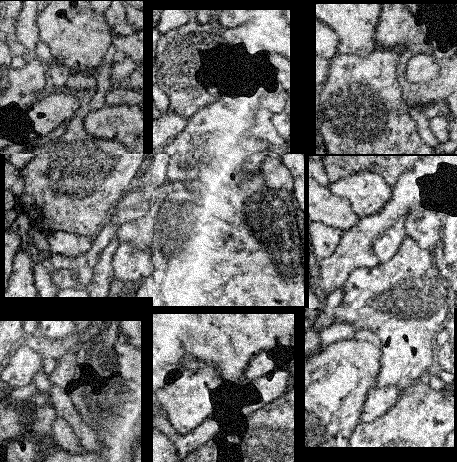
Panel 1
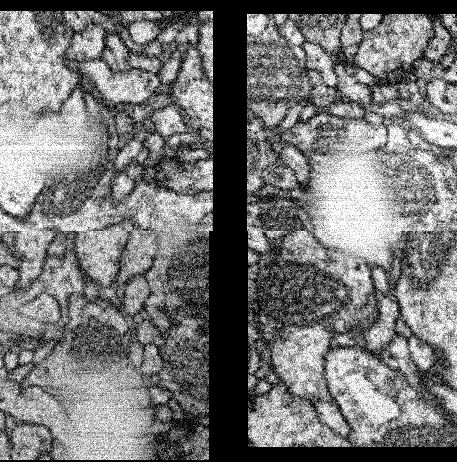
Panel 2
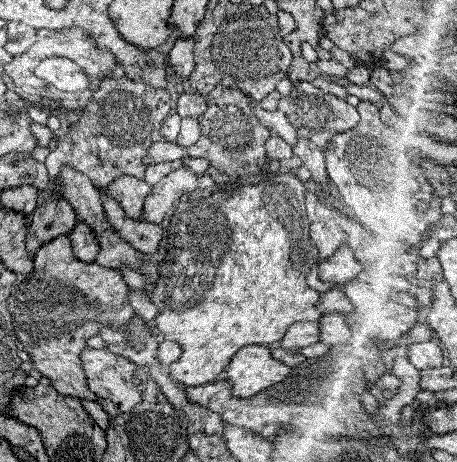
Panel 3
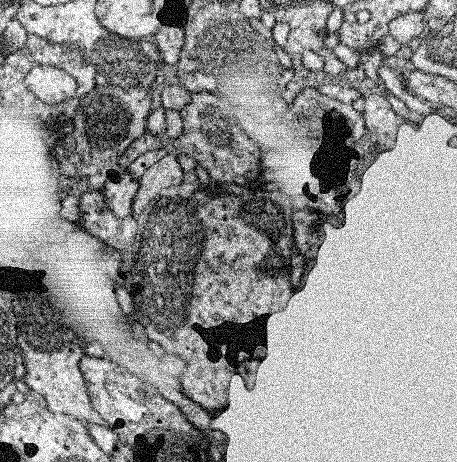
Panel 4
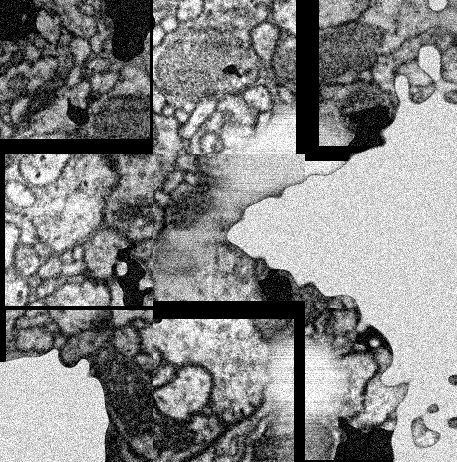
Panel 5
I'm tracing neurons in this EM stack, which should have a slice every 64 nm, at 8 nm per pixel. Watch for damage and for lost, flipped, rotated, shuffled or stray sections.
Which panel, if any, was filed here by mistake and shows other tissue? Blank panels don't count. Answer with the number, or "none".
none

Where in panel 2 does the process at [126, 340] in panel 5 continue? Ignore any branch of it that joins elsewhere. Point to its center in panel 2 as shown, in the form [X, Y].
[73, 113]

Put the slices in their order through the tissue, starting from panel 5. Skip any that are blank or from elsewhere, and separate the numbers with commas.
5, 4, 3, 2, 1

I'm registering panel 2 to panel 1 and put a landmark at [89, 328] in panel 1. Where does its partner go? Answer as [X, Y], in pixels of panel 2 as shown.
[107, 86]

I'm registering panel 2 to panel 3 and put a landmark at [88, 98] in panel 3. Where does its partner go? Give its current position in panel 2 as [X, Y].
[63, 331]

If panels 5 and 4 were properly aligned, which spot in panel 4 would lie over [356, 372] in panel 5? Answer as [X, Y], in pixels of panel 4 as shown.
[103, 374]

